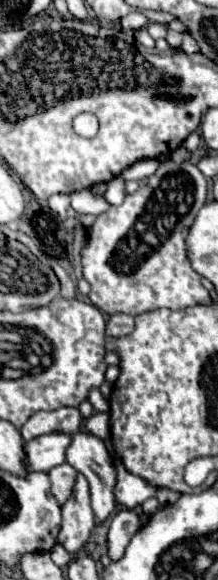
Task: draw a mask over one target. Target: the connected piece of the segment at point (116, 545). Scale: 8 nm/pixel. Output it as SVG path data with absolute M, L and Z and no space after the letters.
M121 509L113 517L111 529L109 529L109 539L107 539L111 561L119 561L125 555L129 539L133 537L133 533L137 533L139 527L141 525L139 525L139 513L137 511Z

